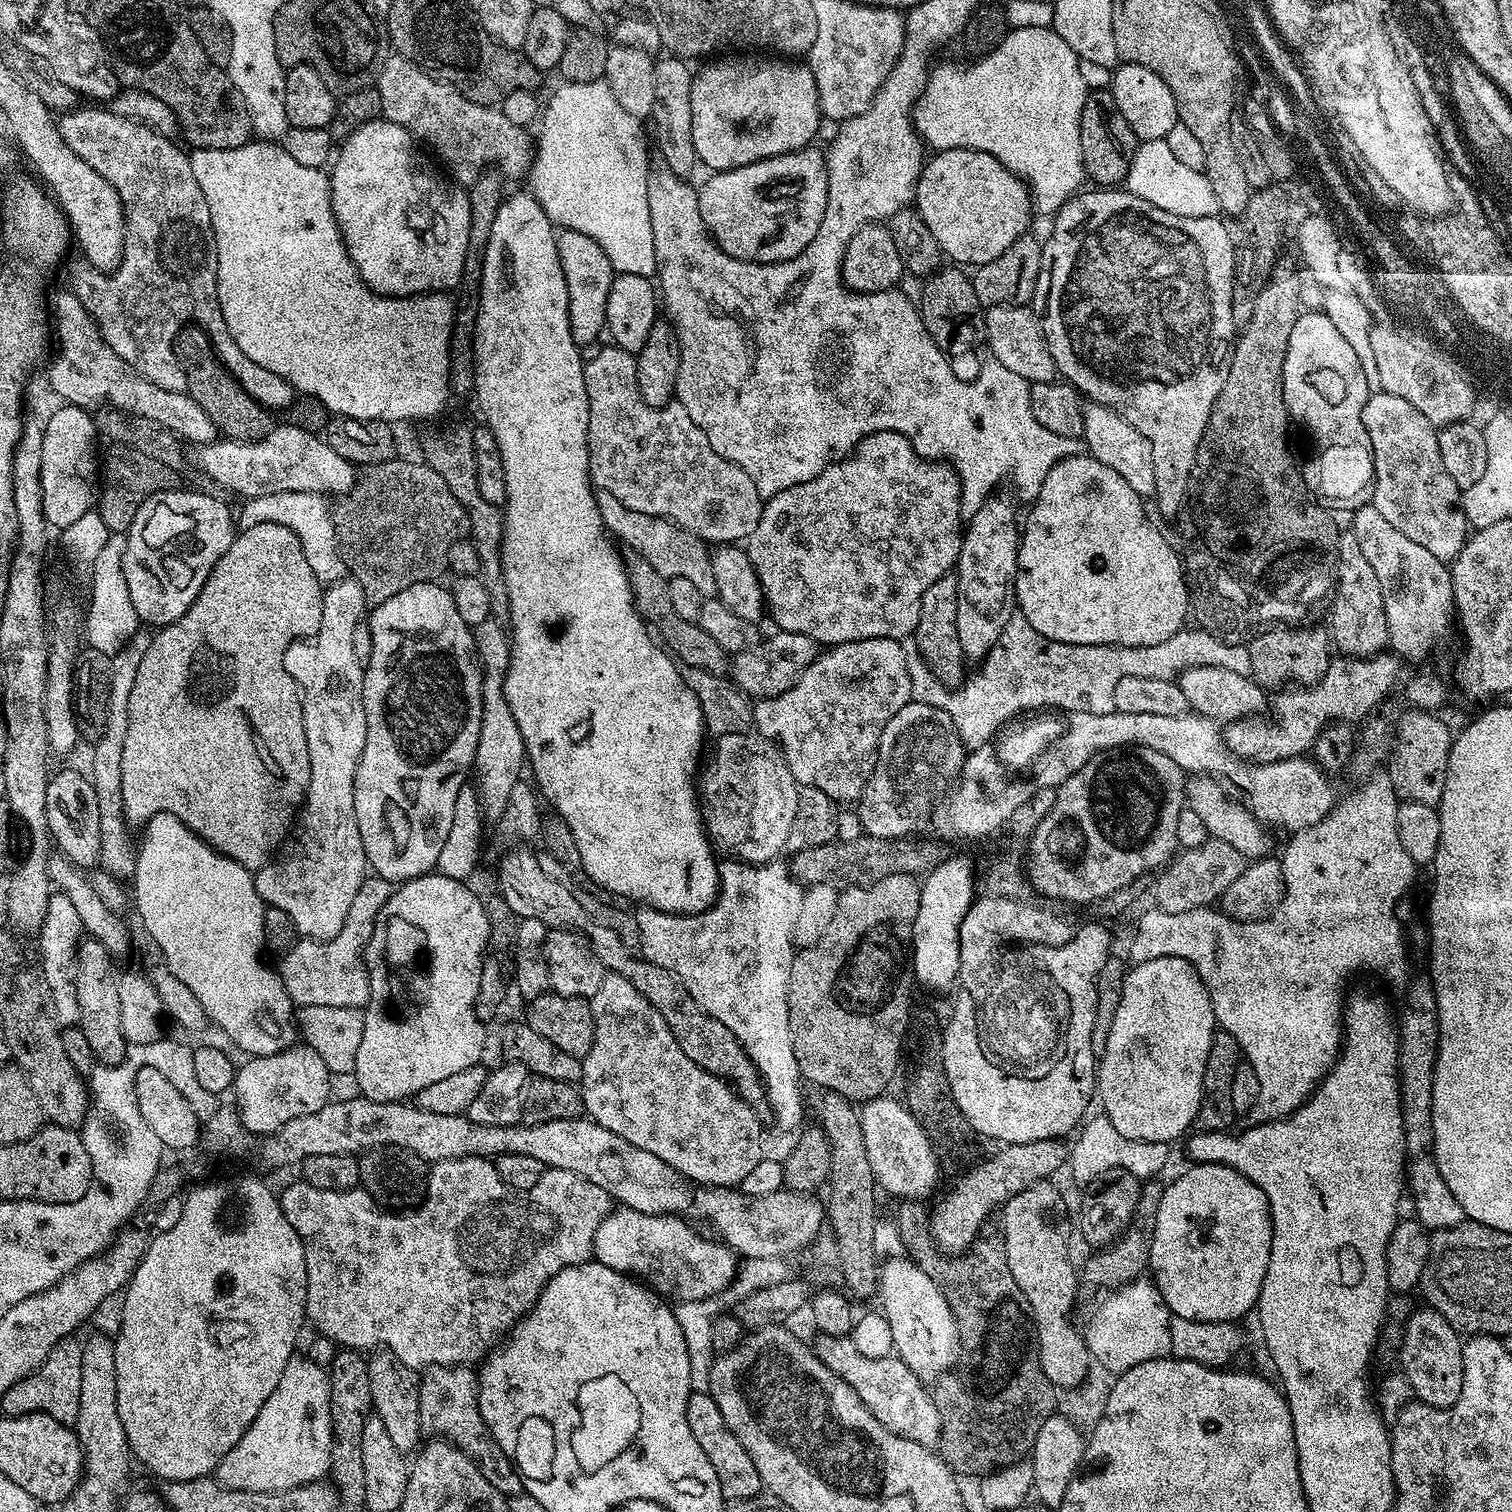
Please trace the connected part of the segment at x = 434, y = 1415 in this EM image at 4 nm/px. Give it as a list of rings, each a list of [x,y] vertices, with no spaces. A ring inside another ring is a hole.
[[[453,1366],[427,1369],[420,1376],[420,1430],[425,1437],[439,1438],[455,1444],[482,1470],[486,1482],[509,1498],[522,1488],[522,1477],[490,1434],[478,1406],[478,1376],[471,1367]]]

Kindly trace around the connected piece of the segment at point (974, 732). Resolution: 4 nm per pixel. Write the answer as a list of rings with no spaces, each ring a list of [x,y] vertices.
[[[1014,618],[1002,630],[998,642],[982,661],[984,669],[967,677],[959,688],[946,688],[933,683],[931,699],[954,722],[956,732],[965,749],[973,750],[987,745],[1000,732],[1001,728],[1017,714],[1029,710],[1085,711],[1091,714],[1110,714],[1116,711],[1114,689],[1122,678],[1162,678],[1176,680],[1186,670],[1194,666],[1222,666],[1222,670],[1234,670],[1234,674],[1252,675],[1252,656],[1244,644],[1227,644],[1214,638],[1196,626],[1188,626],[1170,634],[1166,642],[1158,646],[1130,646],[1123,648],[1117,644],[1067,644],[1057,640],[1047,640],[1038,630],[1031,628],[1022,618]]]

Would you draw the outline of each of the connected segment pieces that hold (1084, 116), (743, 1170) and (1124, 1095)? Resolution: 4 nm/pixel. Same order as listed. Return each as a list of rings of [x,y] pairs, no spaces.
[[[1089,91],[1080,115],[1080,160],[1084,163],[1085,177],[1096,186],[1112,186],[1115,180],[1123,181],[1137,147],[1136,135],[1116,108],[1111,91]]]
[[[605,972],[602,978],[602,986],[598,986],[598,994],[590,997],[590,1003],[592,1005],[592,1017],[594,1018],[594,1042],[588,1053],[582,1057],[582,1074],[578,1081],[578,1087],[584,1097],[585,1113],[606,1130],[626,1138],[626,1142],[634,1142],[634,1146],[642,1146],[642,1150],[650,1150],[650,1154],[654,1154],[654,1158],[662,1158],[662,1162],[669,1164],[675,1172],[680,1172],[693,1184],[714,1188],[731,1188],[740,1185],[742,1178],[746,1178],[746,1174],[750,1174],[750,1170],[754,1170],[754,1166],[758,1166],[758,1162],[765,1159],[766,1156],[764,1140],[760,1137],[761,1117],[756,1109],[747,1104],[728,1081],[710,1074],[702,1066],[690,1062],[690,1058],[686,1058],[686,1054],[682,1054],[682,1046],[678,1046],[674,1034],[670,1034],[670,1026],[666,1026],[662,1014],[643,994],[634,990],[632,983],[626,978],[622,978],[622,974]]]
[[[1163,956],[1162,958],[1150,958],[1150,962],[1132,964],[1127,969],[1124,985],[1122,986],[1122,1002],[1118,1002],[1118,1010],[1114,1010],[1114,1022],[1110,1022],[1110,1034],[1106,1038],[1106,1050],[1098,1058],[1096,1069],[1096,1087],[1098,1093],[1098,1104],[1102,1107],[1103,1115],[1114,1122],[1114,1130],[1131,1140],[1141,1140],[1142,1142],[1158,1142],[1159,1144],[1171,1145],[1172,1140],[1176,1140],[1196,1123],[1198,1106],[1202,1098],[1202,1074],[1206,1070],[1206,1058],[1210,1054],[1210,1042],[1216,1037],[1218,1025],[1216,1015],[1212,1009],[1212,999],[1208,993],[1208,987],[1204,985],[1204,979],[1196,973],[1196,967],[1188,960],[1183,960],[1177,956]]]

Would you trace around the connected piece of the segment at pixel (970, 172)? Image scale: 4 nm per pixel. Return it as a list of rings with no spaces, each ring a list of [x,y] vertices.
[[[951,148],[929,155],[920,169],[914,207],[934,234],[941,253],[960,266],[994,262],[1006,246],[1029,231],[1028,219],[1034,216],[1027,184],[993,156],[973,148]]]

